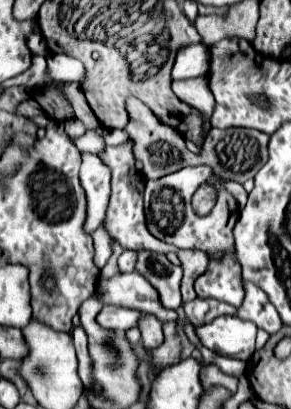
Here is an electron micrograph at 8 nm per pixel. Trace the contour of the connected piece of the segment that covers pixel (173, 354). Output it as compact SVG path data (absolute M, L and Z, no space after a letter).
M164 323L164 337L166 339L164 339L162 347L150 351L156 367L174 365L180 361L180 341L176 337L176 323Z

